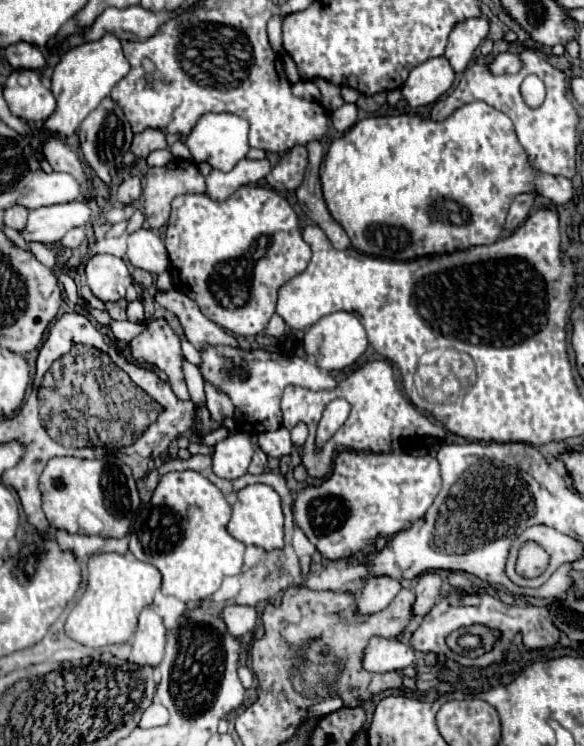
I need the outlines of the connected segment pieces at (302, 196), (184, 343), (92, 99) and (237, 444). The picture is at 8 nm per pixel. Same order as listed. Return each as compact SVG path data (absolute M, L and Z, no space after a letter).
M309 142L307 144L307 152L309 152L309 164L307 164L307 172L303 178L303 184L297 188L297 202L301 202L303 212L327 234L327 238L331 240L331 244L339 250L345 250L351 246L347 232L333 220L333 216L329 214L325 200L323 200L323 192L321 192L321 182L319 182L319 166L323 160L323 146L321 142Z
M185 336L181 338L181 350L183 350L183 356L185 356L189 362L193 362L193 364L199 366L199 362L201 362L201 360L199 360L199 352L193 348L193 344L191 344Z
M105 34L101 40L83 42L63 54L59 64L53 68L51 92L57 100L55 112L43 122L41 132L45 136L71 136L85 120L85 116L109 96L111 88L129 72L129 62L123 56L121 42L113 34Z
M233 434L215 444L213 452L213 472L221 478L235 480L247 472L251 462L253 448L249 442L249 434Z

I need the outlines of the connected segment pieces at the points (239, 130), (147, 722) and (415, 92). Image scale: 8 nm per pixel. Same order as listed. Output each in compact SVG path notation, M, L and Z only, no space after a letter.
M207 114L201 116L187 138L187 148L197 162L209 162L217 170L231 170L249 152L249 122L235 114Z
M151 704L145 712L143 712L143 718L141 718L141 722L139 722L139 726L141 728L153 728L153 726L163 726L163 724L167 724L167 720L169 720L169 712L167 712L167 708L163 706L163 704Z
M431 58L409 72L409 78L401 86L401 94L409 106L425 106L439 100L439 96L451 88L453 80L455 72L445 58Z

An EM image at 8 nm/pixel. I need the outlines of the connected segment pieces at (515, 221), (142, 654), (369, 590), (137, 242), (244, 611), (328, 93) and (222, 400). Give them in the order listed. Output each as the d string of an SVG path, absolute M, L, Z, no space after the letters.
M523 194L523 196L517 196L509 208L509 216L507 216L507 222L505 222L505 228L511 232L515 230L517 226L523 224L523 220L527 218L529 210L531 210L531 204L533 204L533 194Z
M149 604L139 616L129 662L141 664L141 666L143 664L159 666L163 660L163 650L165 650L165 632L167 630L161 616L155 612L153 604Z
M371 576L363 594L359 596L357 610L361 614L375 614L383 610L401 590L401 582L391 576Z
M141 228L127 238L127 256L129 262L137 268L143 268L151 274L161 274L169 268L169 256L159 240L159 236L153 230Z
M231 604L231 606L225 606L219 616L225 620L225 624L233 636L243 636L255 628L259 610L255 606Z
M317 78L315 84L317 84L317 88L321 90L321 104L323 104L323 108L325 108L329 114L335 112L335 110L343 104L341 88L339 88L337 84L331 84L331 82L323 80L323 78Z
M205 382L205 394L207 394L207 410L211 414L211 420L221 424L225 418L233 416L233 402L219 392L215 386Z

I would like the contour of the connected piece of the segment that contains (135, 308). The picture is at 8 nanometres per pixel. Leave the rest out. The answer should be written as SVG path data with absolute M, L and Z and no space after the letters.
M140 299L129 302L129 306L127 306L127 320L129 322L143 322L145 320L143 305Z

